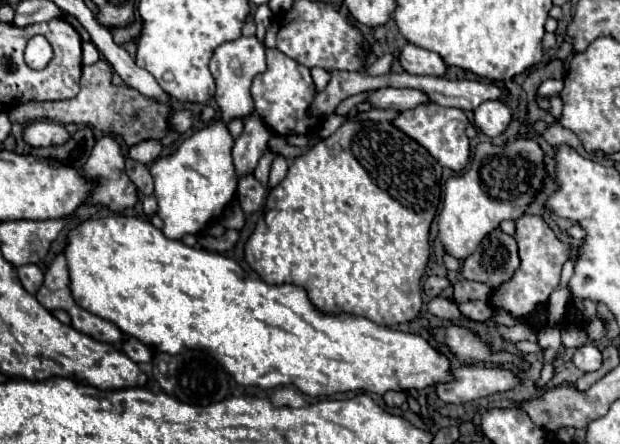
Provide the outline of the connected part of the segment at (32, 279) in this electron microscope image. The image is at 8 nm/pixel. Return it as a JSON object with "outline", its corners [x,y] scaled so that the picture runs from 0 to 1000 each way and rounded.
{"outline":[[[40,595],[27,604],[27,622],[34,631],[34,640],[40,644],[40,653],[47,653],[50,662],[56,662],[69,635],[69,613],[60,595]]]}

